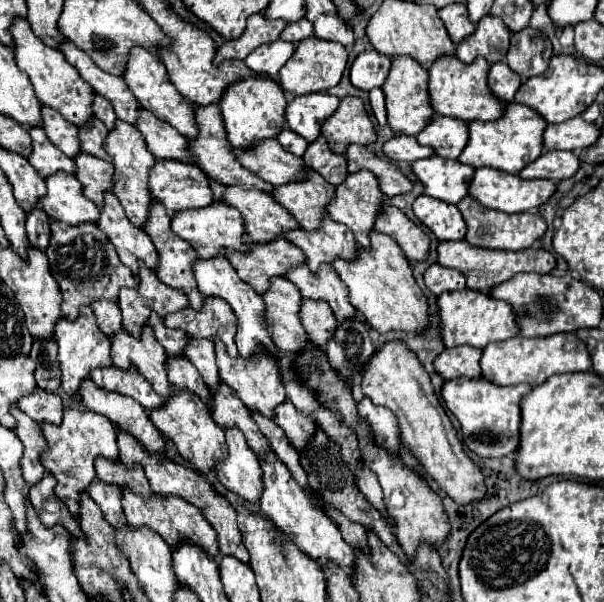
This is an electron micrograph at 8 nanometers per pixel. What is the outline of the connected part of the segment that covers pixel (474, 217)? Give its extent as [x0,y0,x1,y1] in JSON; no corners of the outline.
[457,197,547,251]

